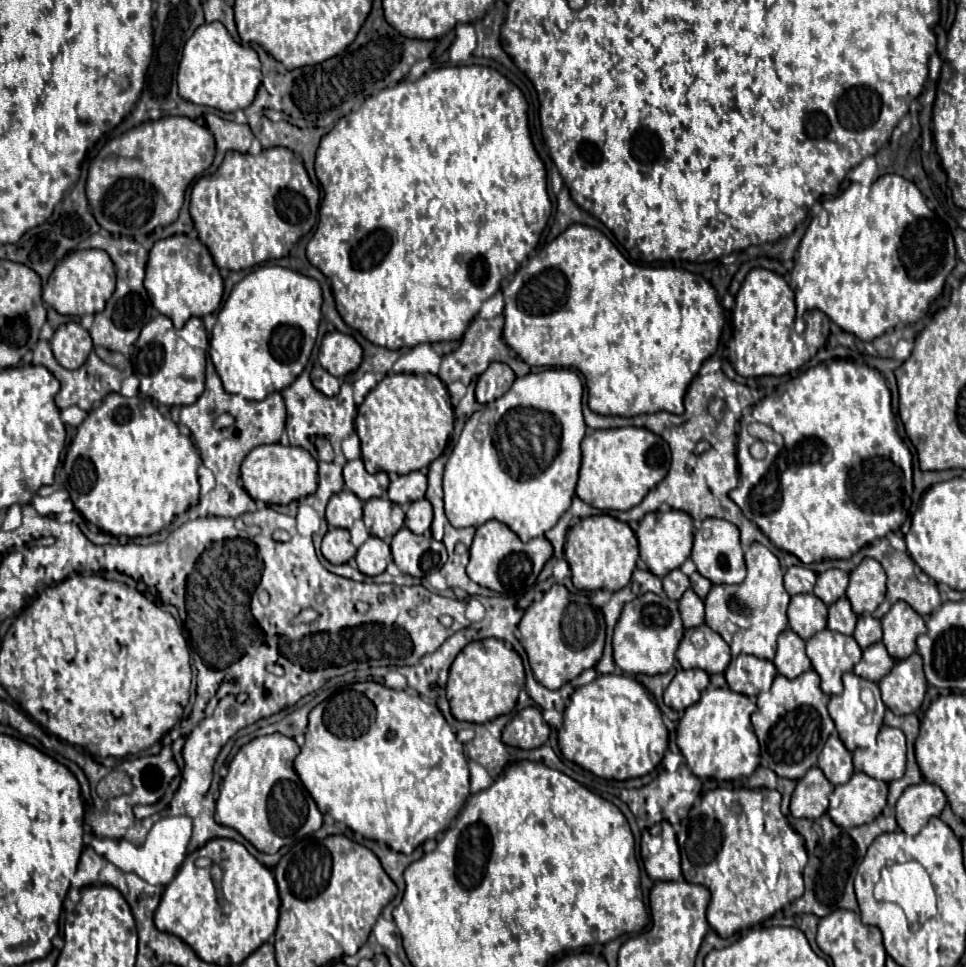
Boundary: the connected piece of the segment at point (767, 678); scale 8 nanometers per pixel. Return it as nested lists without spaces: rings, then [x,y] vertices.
[[[740,653],[736,659],[730,661],[724,675],[732,691],[744,693],[754,701],[760,691],[770,689],[776,673],[778,671],[772,661]]]

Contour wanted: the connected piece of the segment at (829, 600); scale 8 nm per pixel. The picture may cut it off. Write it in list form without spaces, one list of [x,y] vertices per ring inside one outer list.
[[[828,569],[818,575],[814,595],[820,597],[826,605],[832,605],[840,597],[844,597],[848,587],[848,573],[842,569]]]

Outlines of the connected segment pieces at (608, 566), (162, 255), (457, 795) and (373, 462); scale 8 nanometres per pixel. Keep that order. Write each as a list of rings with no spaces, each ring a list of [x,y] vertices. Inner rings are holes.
[[[592,515],[584,517],[578,525],[568,531],[564,545],[566,559],[572,571],[572,583],[576,589],[608,589],[618,591],[628,585],[632,571],[638,561],[638,541],[628,523],[614,519],[612,515]]]
[[[170,235],[154,243],[146,265],[144,285],[152,305],[172,319],[176,329],[180,329],[190,317],[214,313],[220,307],[224,293],[224,281],[208,247],[200,239],[192,239],[188,235]]]
[[[374,681],[354,683],[310,711],[306,743],[294,759],[294,769],[322,813],[332,815],[334,821],[362,833],[362,837],[382,841],[404,855],[426,839],[438,837],[456,819],[470,795],[464,745],[456,739],[440,709],[420,695],[388,689]]]
[[[388,373],[358,407],[356,433],[362,441],[362,461],[368,473],[394,471],[398,475],[418,471],[428,467],[446,449],[450,435],[454,431],[454,411],[446,385],[436,375],[408,375],[408,373]]]

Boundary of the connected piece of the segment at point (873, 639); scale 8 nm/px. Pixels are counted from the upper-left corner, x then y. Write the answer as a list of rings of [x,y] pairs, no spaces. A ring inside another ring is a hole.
[[[862,613],[856,623],[854,639],[862,649],[866,649],[872,643],[878,643],[882,639],[882,625],[880,619],[874,619],[870,613]]]

